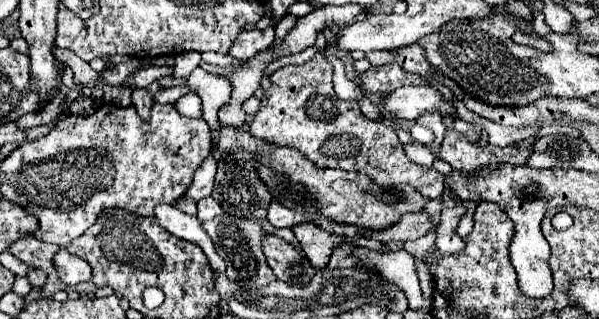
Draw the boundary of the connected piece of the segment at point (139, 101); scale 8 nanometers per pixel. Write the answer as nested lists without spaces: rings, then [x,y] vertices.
[[[133,89],[133,107],[137,109],[143,121],[149,121],[149,113],[153,107],[153,95],[147,93],[145,89]]]

